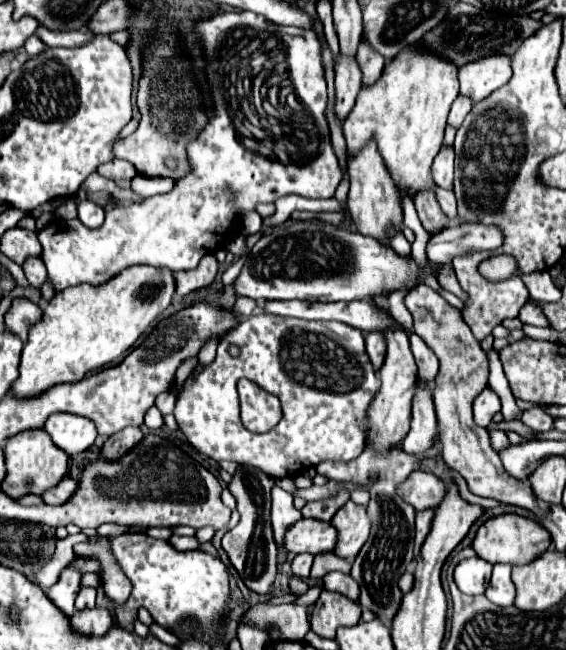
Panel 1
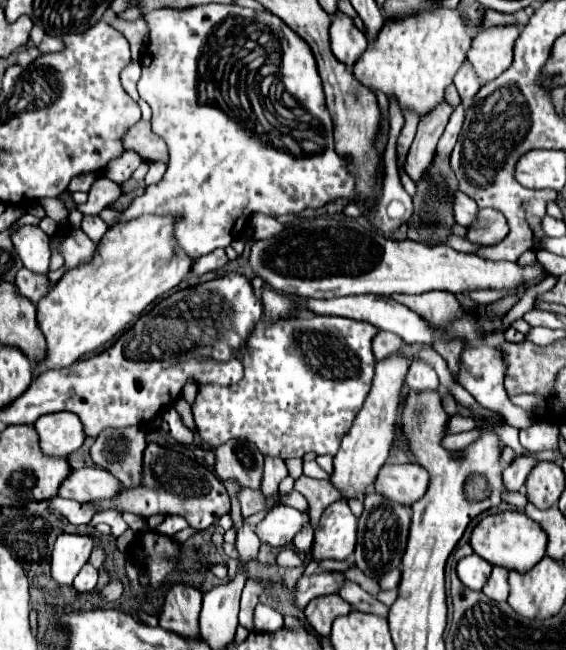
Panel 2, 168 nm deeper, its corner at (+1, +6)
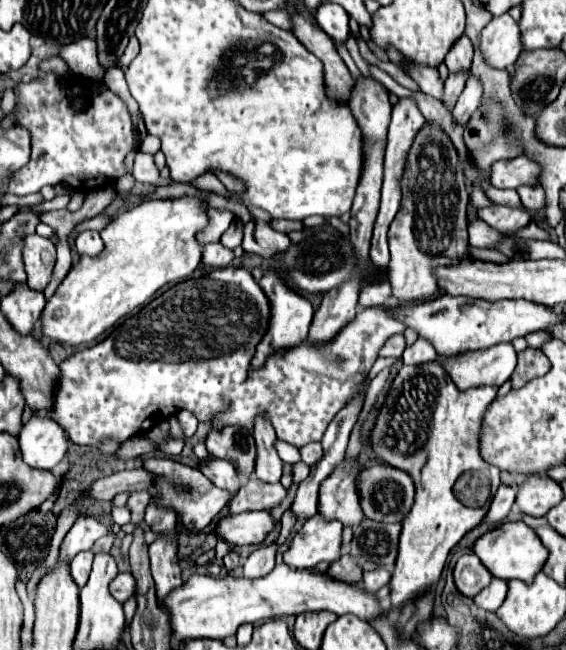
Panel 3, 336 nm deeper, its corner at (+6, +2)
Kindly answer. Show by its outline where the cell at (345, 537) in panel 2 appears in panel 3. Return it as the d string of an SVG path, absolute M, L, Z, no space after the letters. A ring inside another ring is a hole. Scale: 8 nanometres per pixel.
M322 515L306 519L282 553L284 563L296 569L310 569L320 561L336 561L342 545L342 523L326 521Z

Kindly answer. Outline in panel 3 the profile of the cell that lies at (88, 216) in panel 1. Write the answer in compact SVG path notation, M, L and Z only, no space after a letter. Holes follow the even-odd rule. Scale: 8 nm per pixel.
M84 231L76 239L76 249L78 249L80 255L94 257L94 255L98 255L102 251L102 247L104 247L104 243L102 243L98 231Z

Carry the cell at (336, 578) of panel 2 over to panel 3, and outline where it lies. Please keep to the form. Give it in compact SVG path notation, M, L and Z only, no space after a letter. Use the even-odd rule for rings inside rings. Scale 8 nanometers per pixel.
M342 555L340 559L336 559L330 565L328 575L334 575L336 579L342 579L348 583L362 583L362 569L350 555Z

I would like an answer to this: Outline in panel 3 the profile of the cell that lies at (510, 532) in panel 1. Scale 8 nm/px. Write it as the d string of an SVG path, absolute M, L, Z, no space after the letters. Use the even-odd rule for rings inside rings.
M522 521L504 523L500 527L492 529L490 533L482 535L474 545L474 553L480 557L484 567L488 567L488 571L494 577L504 579L504 581L520 579L524 583L532 583L536 573L542 571L542 567L546 563L546 557L548 557L548 549L542 545L540 537L534 533L534 529L530 529Z

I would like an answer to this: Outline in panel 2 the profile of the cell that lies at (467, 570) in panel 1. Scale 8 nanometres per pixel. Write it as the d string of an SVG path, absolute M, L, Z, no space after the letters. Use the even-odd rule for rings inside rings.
M469 555L459 559L457 563L457 575L461 579L461 583L469 589L481 589L485 585L485 581L491 575L493 565L489 565L485 559L481 559L479 555Z

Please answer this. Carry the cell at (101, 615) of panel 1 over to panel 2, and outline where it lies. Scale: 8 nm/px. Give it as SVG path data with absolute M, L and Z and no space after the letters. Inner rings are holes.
M113 581L113 583L109 583L105 589L101 589L99 597L101 597L103 601L115 601L115 599L119 599L119 597L121 597L121 593L123 593L123 587L121 587L121 583Z

